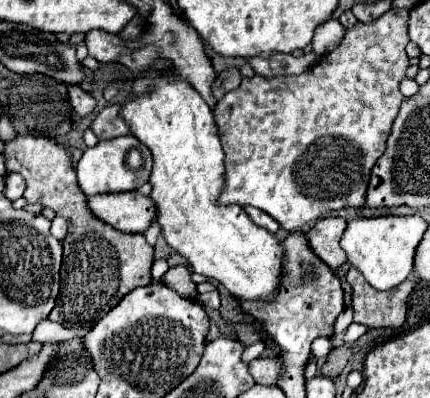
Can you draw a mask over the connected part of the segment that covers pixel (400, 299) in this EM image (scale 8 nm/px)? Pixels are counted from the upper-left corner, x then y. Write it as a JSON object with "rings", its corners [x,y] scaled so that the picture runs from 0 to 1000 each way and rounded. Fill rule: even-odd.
{"rings":[[[819,668],[809,678],[809,714],[823,729],[819,779],[823,809],[847,814],[856,824],[930,824],[944,804],[944,769],[949,739],[963,724],[963,704],[949,698],[926,724],[884,734],[851,714],[842,688]]]}

